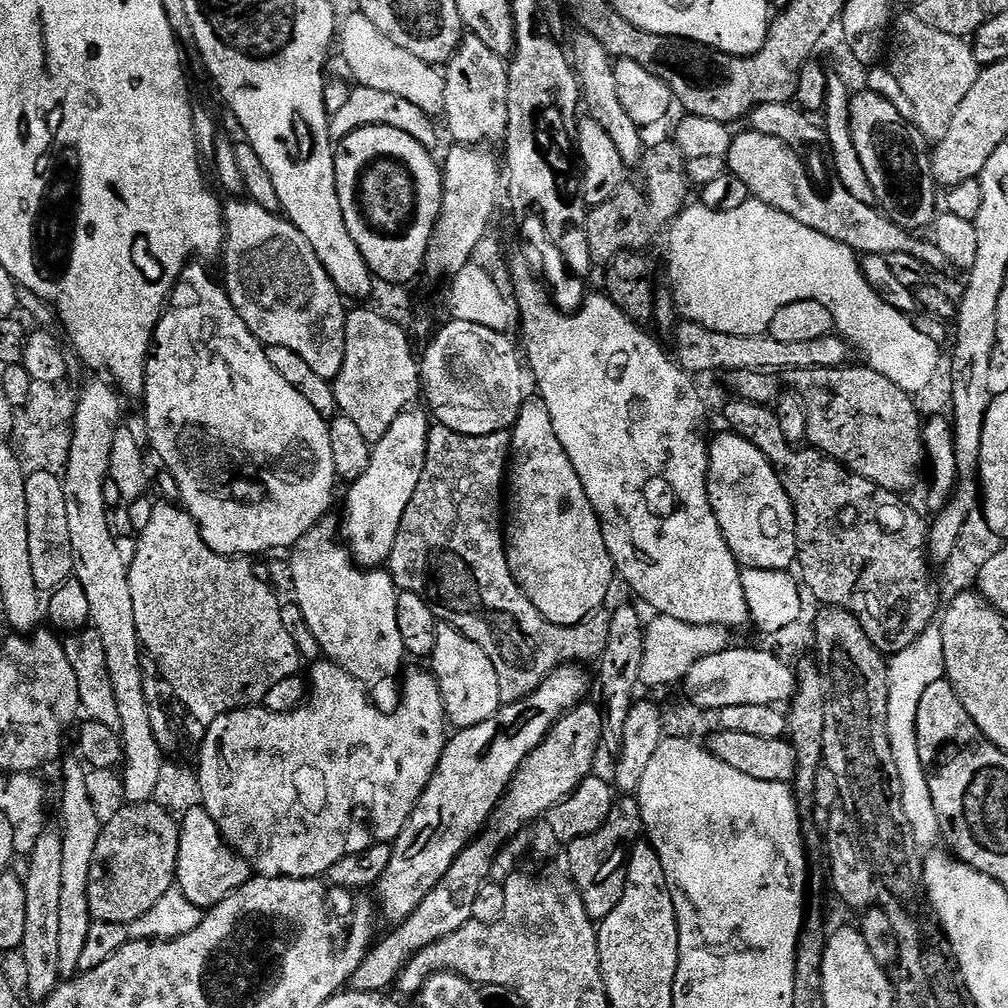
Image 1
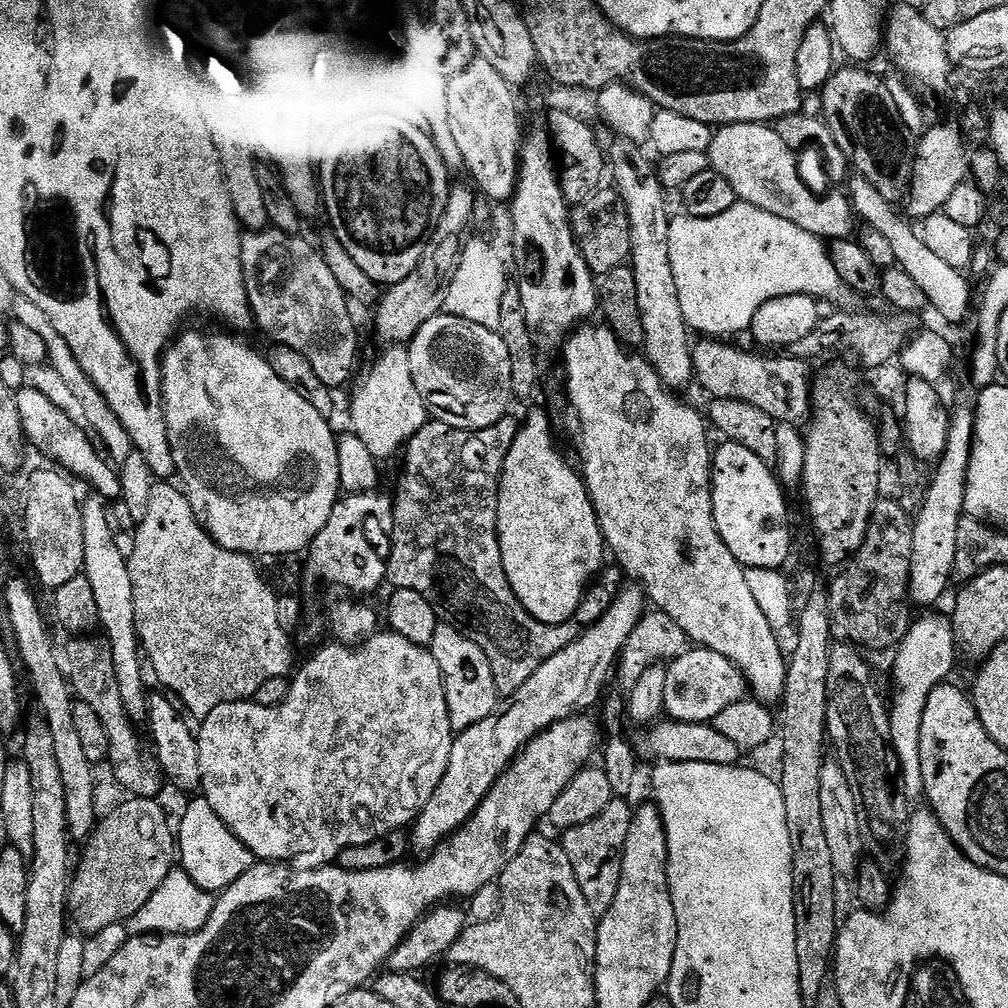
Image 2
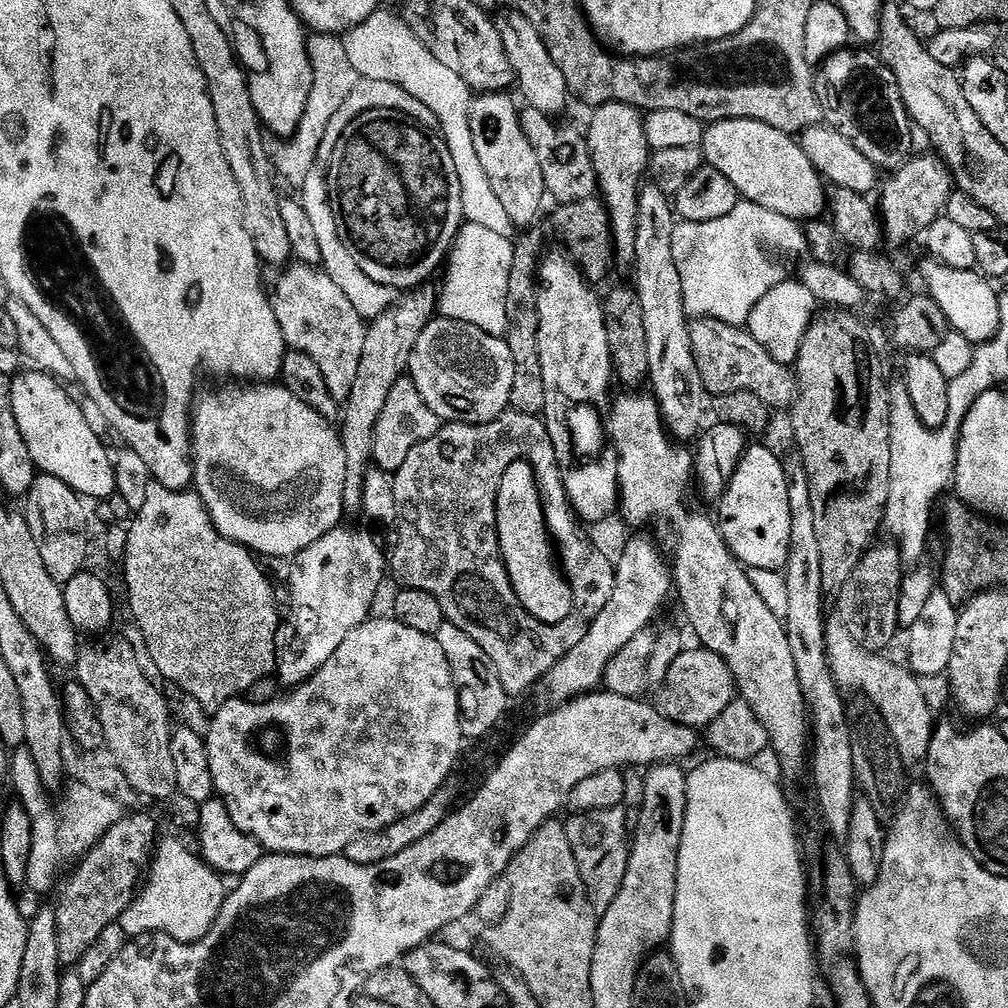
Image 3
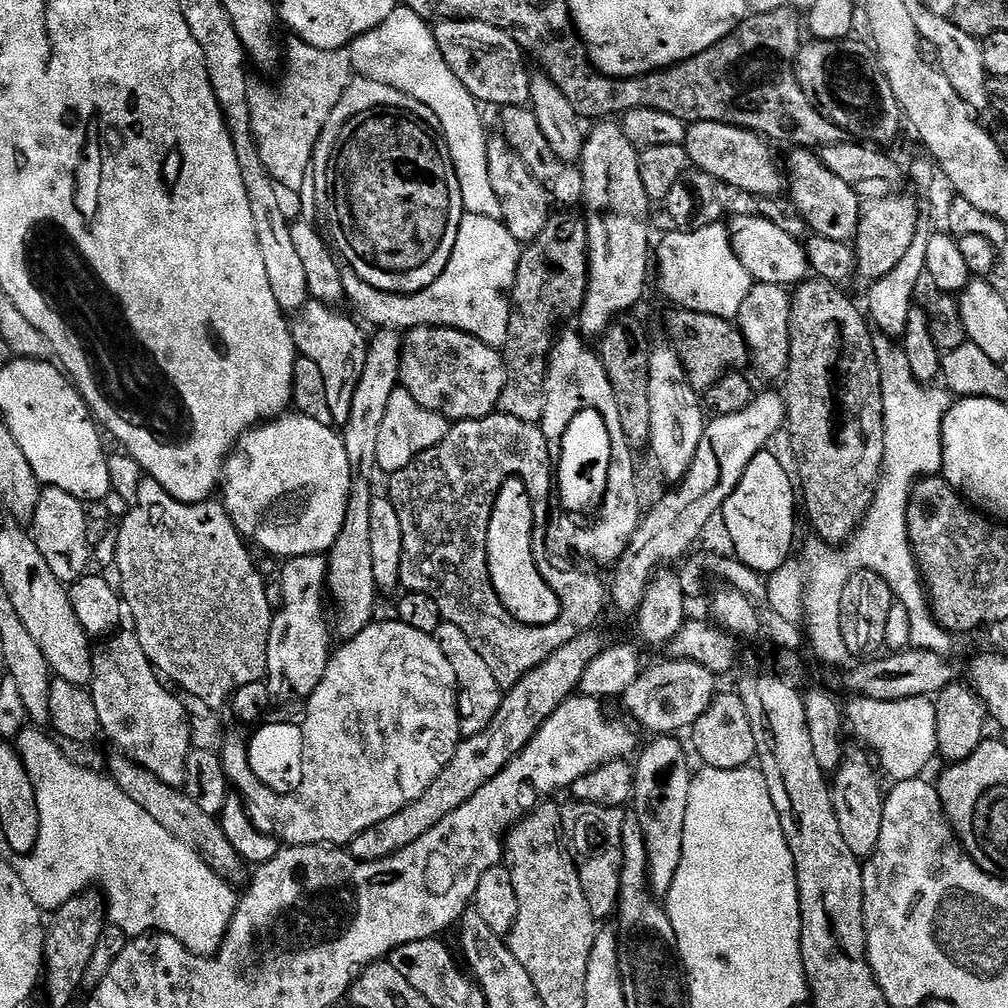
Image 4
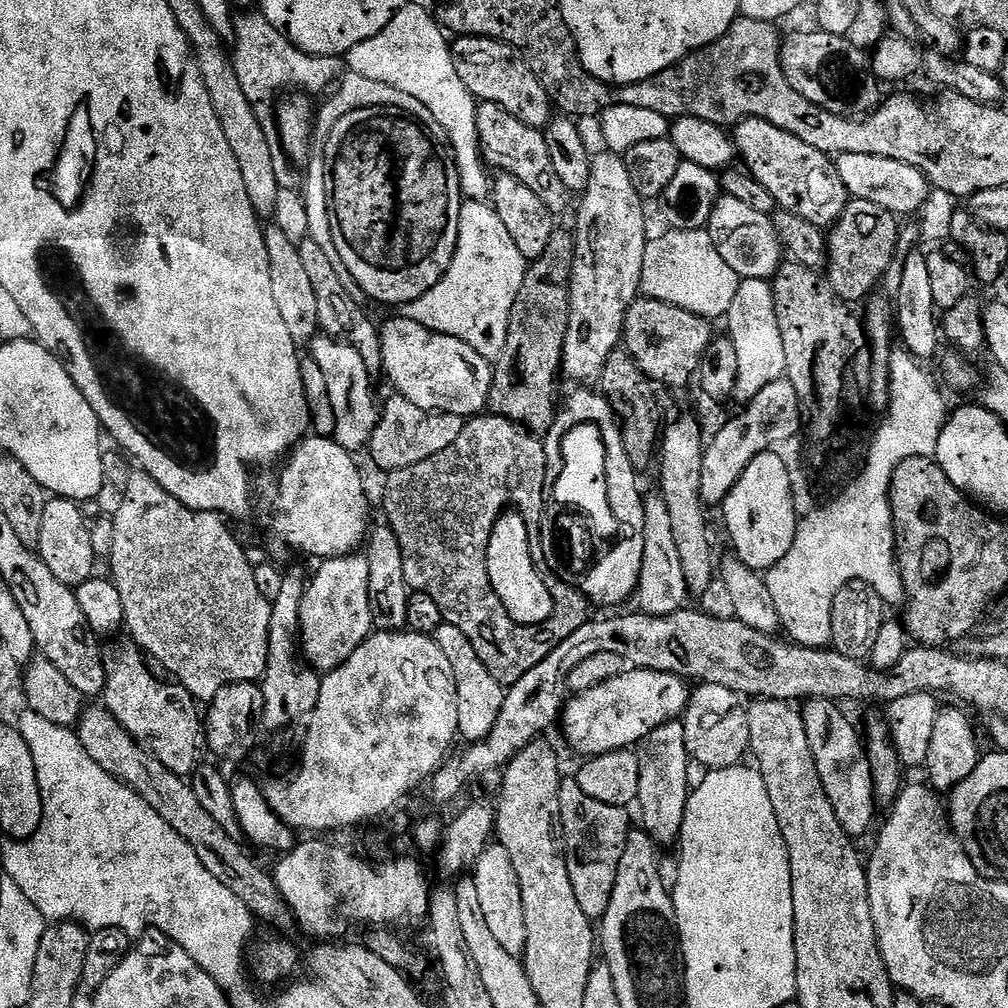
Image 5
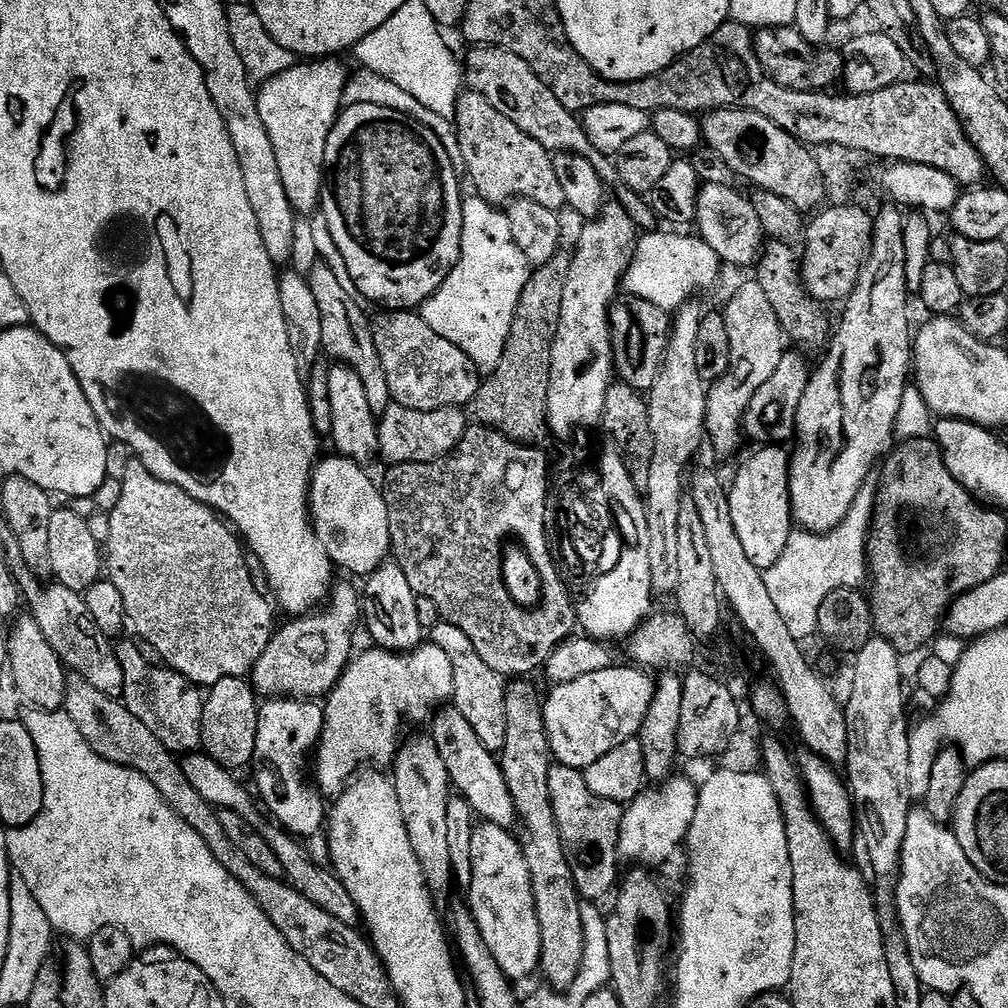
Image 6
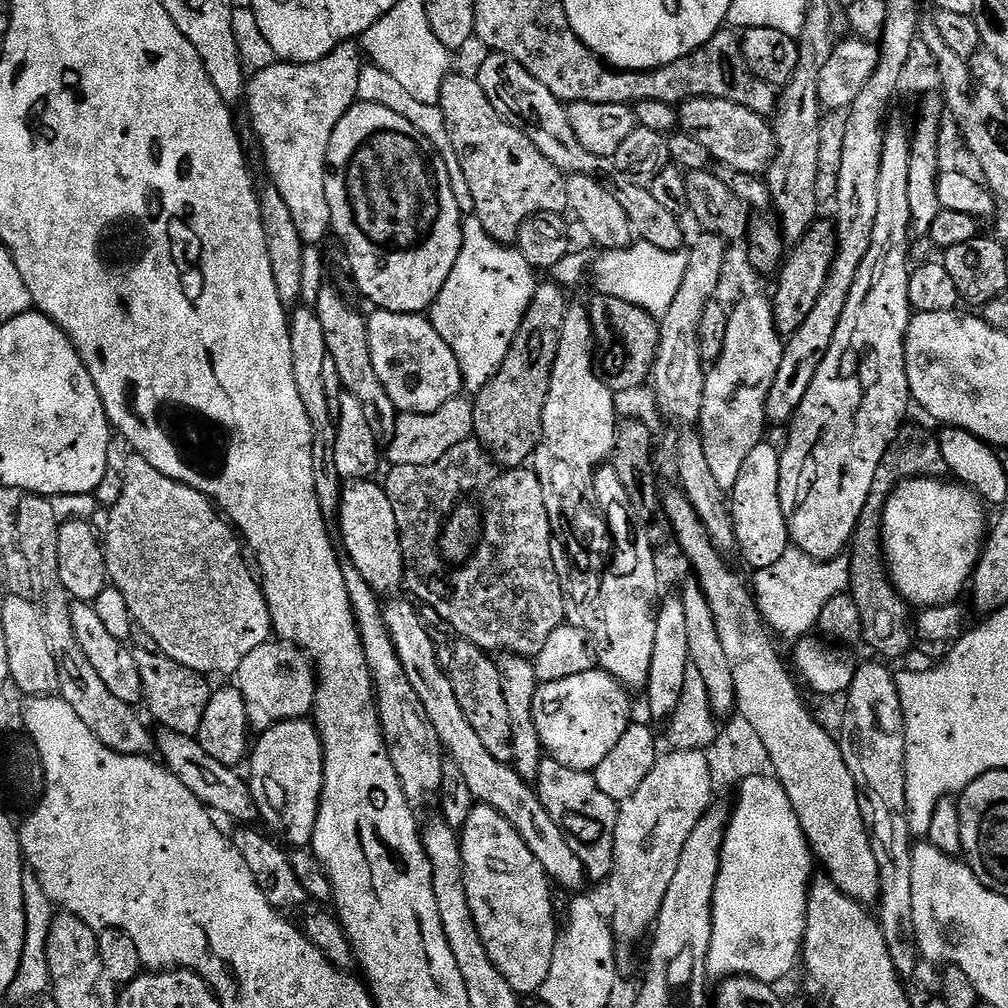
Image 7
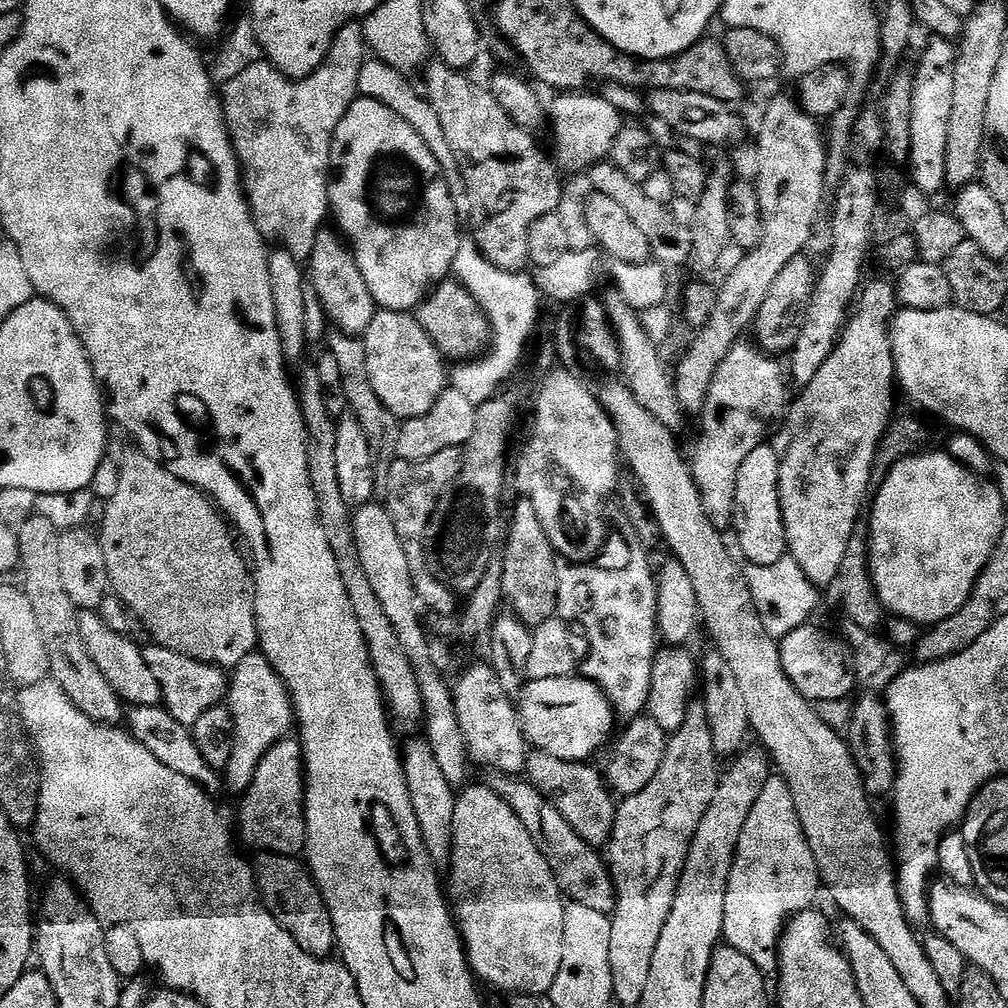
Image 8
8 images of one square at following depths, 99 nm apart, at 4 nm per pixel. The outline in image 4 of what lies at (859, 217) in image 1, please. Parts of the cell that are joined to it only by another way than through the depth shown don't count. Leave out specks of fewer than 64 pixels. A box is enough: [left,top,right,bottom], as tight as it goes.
[683,122,786,198]

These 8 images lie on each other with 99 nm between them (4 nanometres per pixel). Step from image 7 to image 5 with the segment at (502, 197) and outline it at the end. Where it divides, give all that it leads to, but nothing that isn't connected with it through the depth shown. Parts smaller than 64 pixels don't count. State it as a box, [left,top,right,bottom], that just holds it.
[476,102,573,214]

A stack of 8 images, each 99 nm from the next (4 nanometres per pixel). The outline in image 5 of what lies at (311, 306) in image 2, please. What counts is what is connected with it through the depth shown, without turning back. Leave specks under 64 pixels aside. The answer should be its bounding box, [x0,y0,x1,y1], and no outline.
[310,334,378,454]

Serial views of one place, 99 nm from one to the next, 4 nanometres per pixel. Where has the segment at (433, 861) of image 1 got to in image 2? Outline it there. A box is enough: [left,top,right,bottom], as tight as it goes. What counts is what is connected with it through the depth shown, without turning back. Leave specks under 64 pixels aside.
[410,586,646,854]

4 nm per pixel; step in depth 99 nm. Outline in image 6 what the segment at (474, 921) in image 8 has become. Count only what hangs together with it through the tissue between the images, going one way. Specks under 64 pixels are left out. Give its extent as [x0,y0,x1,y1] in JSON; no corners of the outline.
[466,822,542,982]

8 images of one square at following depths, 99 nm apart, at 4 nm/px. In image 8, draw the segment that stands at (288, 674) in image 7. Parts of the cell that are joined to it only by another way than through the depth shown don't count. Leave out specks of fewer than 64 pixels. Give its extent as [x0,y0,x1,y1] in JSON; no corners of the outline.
[222,654,293,794]

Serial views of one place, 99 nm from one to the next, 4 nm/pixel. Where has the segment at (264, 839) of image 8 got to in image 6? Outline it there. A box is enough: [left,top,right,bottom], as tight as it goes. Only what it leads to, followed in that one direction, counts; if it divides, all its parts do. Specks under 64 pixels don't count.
[250,698,326,838]

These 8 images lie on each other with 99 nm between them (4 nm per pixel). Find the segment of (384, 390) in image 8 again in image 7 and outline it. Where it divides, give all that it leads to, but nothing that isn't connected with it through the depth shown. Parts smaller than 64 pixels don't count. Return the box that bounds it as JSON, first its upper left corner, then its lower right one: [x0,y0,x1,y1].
[367,310,464,414]

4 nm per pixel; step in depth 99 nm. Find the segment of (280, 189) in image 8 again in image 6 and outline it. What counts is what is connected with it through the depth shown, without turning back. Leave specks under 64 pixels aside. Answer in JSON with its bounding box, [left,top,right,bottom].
[256,58,350,218]

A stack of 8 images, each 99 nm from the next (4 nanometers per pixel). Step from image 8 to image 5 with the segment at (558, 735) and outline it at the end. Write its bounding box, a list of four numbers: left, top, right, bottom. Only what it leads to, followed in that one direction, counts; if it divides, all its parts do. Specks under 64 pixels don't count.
[562,668,690,758]

